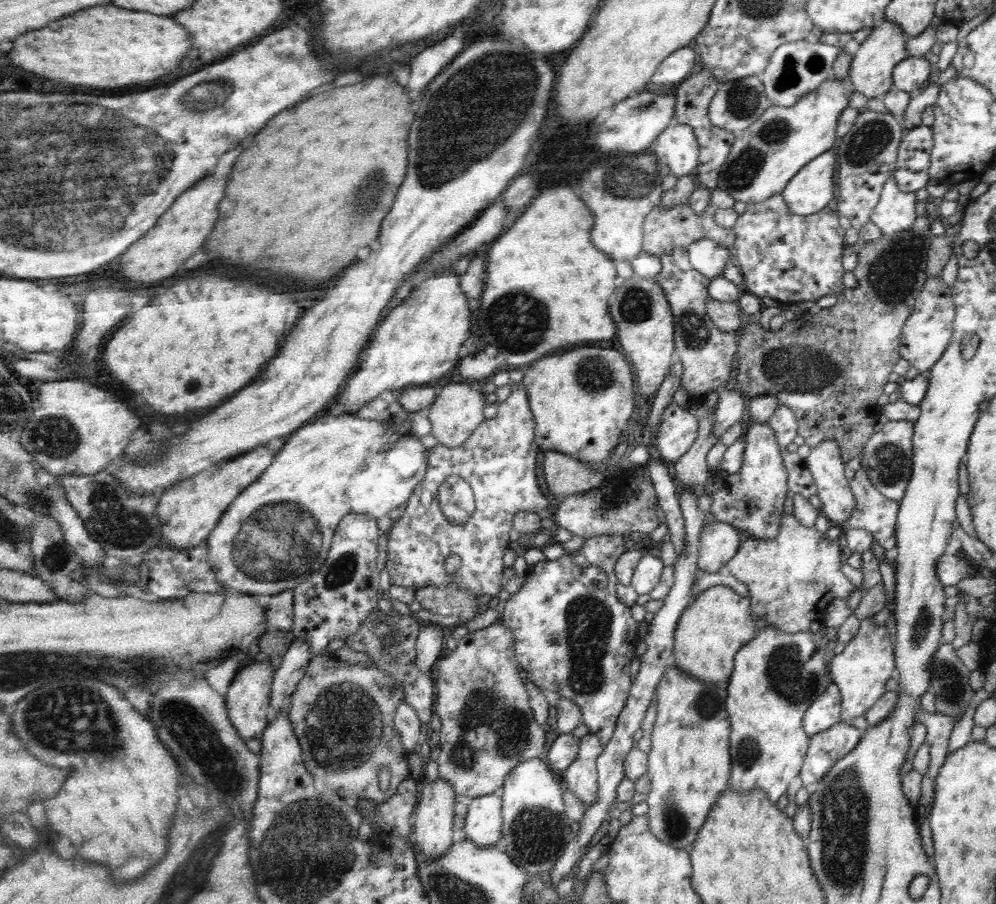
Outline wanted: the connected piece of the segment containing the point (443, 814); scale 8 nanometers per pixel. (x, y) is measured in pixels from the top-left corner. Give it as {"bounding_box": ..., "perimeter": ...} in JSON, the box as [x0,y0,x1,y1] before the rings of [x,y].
{"bounding_box":[414,777,460,862],"perimeter":[[[440,777],[434,782],[427,780],[424,783],[421,802],[414,814],[414,825],[417,846],[430,862],[442,860],[460,836],[460,833],[456,830],[456,805],[458,805],[456,796],[458,796],[456,788],[446,778]]]}

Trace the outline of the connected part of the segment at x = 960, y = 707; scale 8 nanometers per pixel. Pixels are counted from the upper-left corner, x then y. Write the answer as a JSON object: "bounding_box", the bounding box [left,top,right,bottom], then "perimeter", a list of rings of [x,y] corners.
{"bounding_box":[929,643,975,725],"perimeter":[[[941,643],[936,652],[934,659],[930,661],[932,676],[929,689],[934,693],[934,706],[936,712],[942,716],[954,716],[954,725],[960,722],[960,718],[969,707],[969,703],[974,698],[975,691],[970,686],[971,671],[964,667],[964,663],[958,658],[955,649],[950,643]]]}

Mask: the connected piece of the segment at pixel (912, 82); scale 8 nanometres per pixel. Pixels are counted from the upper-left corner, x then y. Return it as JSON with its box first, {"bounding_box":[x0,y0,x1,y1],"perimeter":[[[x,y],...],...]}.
{"bounding_box":[892,56,934,95],"perimeter":[[[907,56],[894,66],[892,72],[893,86],[914,95],[927,85],[934,67],[925,57]]]}

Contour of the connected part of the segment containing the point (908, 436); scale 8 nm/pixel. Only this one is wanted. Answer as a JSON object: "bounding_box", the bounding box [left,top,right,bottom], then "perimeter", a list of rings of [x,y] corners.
{"bounding_box":[859,420,913,501],"perimeter":[[[890,420],[868,439],[859,455],[862,469],[870,482],[886,498],[899,501],[906,492],[913,470],[913,424],[906,420]]]}

